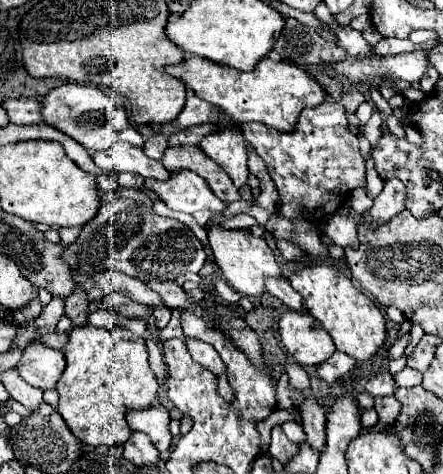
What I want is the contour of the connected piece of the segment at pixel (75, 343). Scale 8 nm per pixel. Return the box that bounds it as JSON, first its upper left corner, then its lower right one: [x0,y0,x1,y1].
[57,326,157,446]

